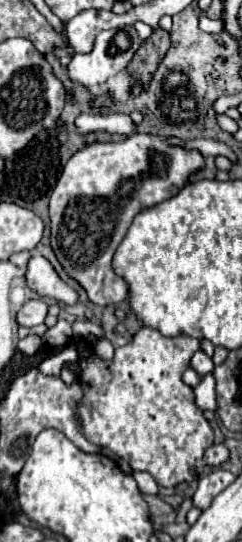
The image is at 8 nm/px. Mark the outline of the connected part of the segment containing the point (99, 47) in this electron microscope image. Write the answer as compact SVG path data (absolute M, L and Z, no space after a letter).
M123 26L117 30L103 30L93 44L93 50L89 54L73 54L71 62L67 64L67 76L73 84L85 86L85 88L95 88L105 84L111 76L119 74L121 70L127 68L127 64L131 62L133 54L137 52L137 48L141 46L141 40L137 36L137 30L133 26Z

